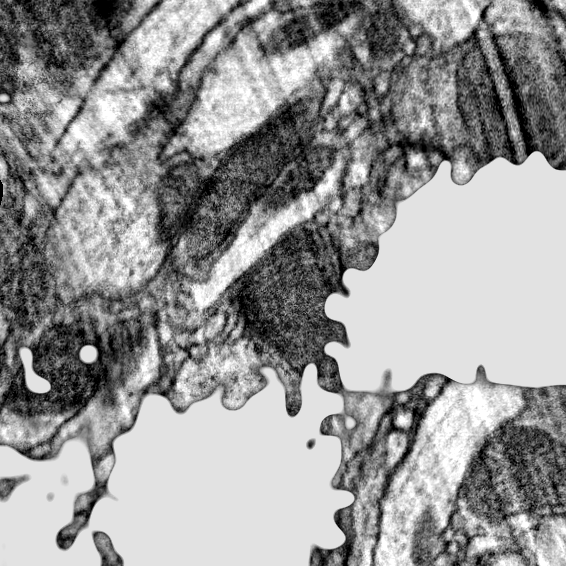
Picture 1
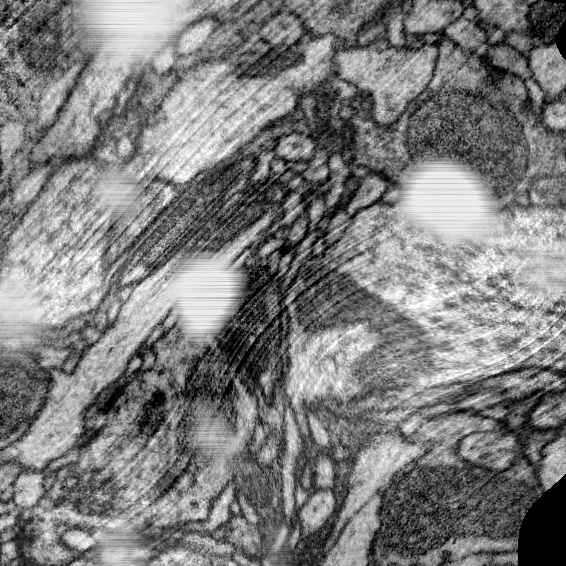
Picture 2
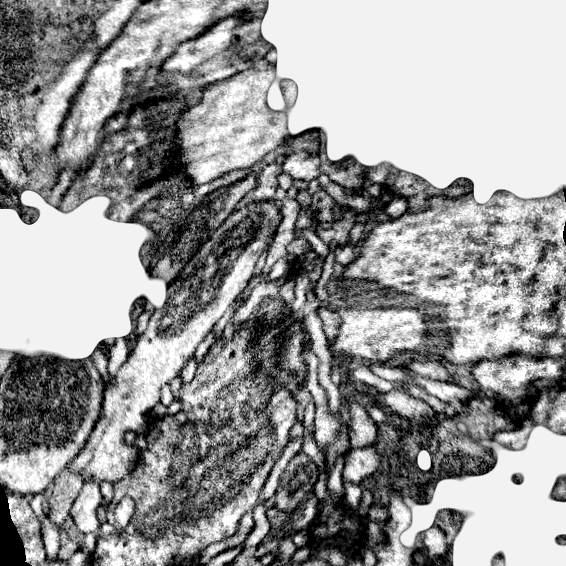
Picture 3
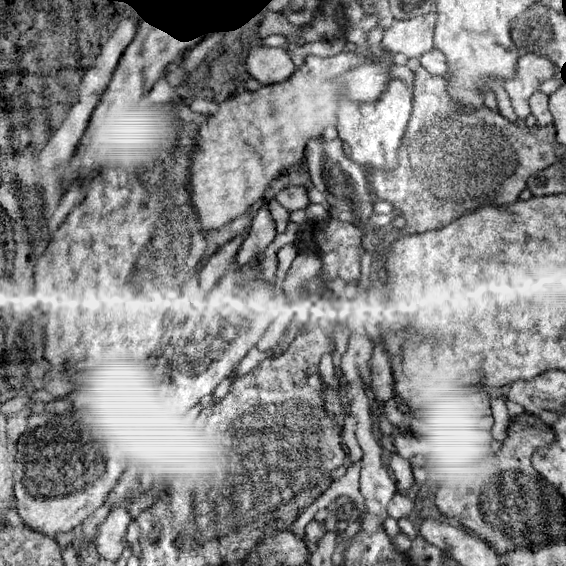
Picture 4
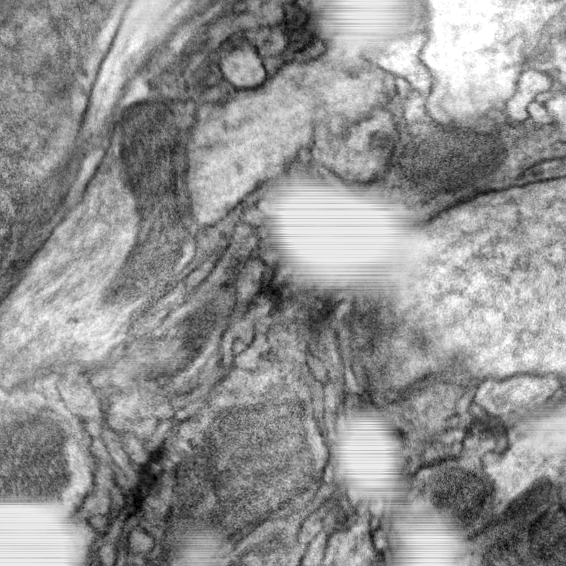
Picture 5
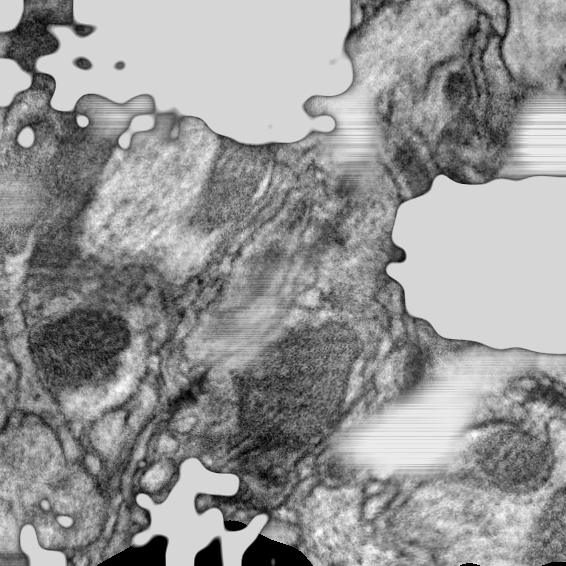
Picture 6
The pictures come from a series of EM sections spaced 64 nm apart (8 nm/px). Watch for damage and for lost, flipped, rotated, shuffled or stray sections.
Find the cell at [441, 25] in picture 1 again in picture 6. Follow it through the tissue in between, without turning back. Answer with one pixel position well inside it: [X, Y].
[444, 111]

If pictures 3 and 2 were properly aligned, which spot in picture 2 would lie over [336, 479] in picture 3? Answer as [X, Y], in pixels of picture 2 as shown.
[295, 516]

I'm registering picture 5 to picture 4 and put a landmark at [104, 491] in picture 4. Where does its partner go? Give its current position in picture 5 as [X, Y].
[70, 506]

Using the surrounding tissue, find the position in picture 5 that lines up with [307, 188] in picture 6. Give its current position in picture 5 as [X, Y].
[237, 244]

